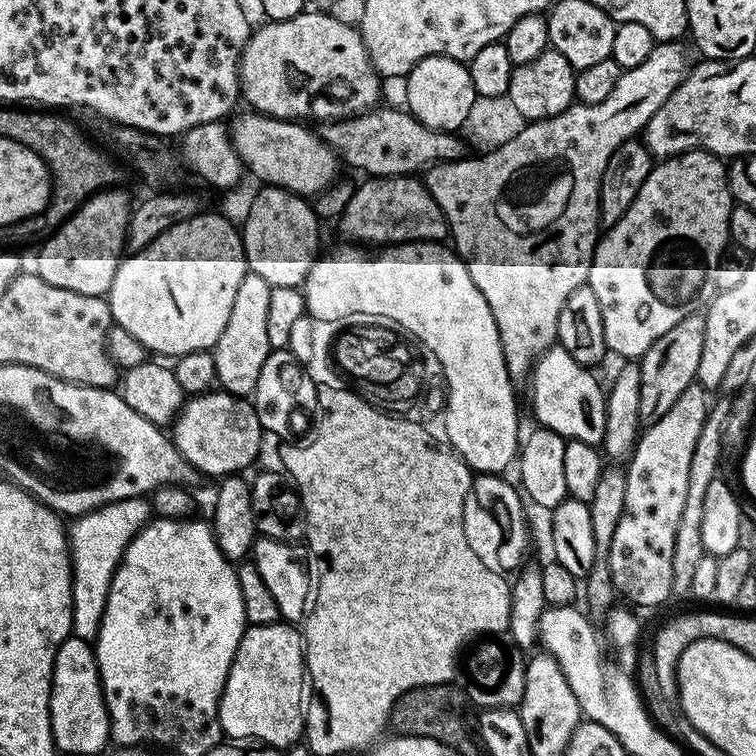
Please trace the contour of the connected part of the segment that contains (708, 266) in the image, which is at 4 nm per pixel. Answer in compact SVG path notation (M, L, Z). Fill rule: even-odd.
M684 152L681 156L674 156L665 159L663 162L657 163L653 167L652 172L646 178L646 182L642 182L642 190L638 190L638 198L634 198L634 202L630 202L630 210L626 210L626 214L622 214L622 218L613 228L607 229L599 237L596 253L592 255L592 265L590 266L590 274L588 275L588 285L590 290L594 290L594 295L598 298L598 306L602 310L602 330L606 334L606 346L608 347L608 352L611 355L624 356L620 358L639 358L646 354L646 350L650 346L654 346L654 342L658 342L658 338L662 338L662 334L666 334L666 330L671 330L677 322L682 322L682 318L699 313L701 309L705 307L707 301L711 300L714 295L714 289L716 288L716 267L720 261L720 257L725 255L726 249L729 247L730 241L728 238L728 223L730 222L730 210L734 206L734 201L732 199L732 191L728 189L728 168L726 167L725 161L721 157L712 155L711 152Z

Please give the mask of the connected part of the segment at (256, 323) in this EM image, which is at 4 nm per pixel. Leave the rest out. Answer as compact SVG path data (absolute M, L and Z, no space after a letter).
M247 272L238 285L238 294L234 294L234 307L230 310L230 318L226 318L226 330L222 330L216 347L211 349L216 367L216 384L232 396L248 398L253 395L262 366L266 363L268 353L273 350L266 334L272 289L266 278L258 278L258 274Z

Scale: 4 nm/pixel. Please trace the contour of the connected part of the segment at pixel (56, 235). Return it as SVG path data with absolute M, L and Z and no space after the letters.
M113 186L92 195L64 224L51 233L52 237L41 246L40 253L36 256L34 272L42 278L42 282L50 282L50 286L58 286L62 290L74 290L74 294L107 297L114 282L114 274L126 252L128 223L134 207L133 201L128 201L127 194L119 190L119 187Z

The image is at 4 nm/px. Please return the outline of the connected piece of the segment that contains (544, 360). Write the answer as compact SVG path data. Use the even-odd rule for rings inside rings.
M553 346L546 349L532 367L532 412L539 427L554 430L567 441L577 440L600 446L606 434L606 392L588 372L591 371L585 365L574 362L564 348Z

